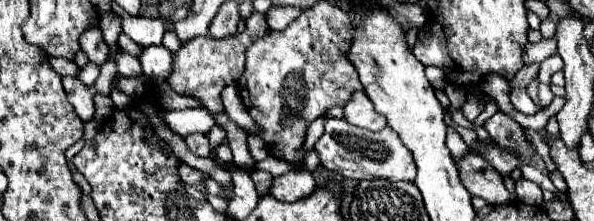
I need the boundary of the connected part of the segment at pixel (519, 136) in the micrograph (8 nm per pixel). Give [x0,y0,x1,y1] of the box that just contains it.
[485,112,535,160]

